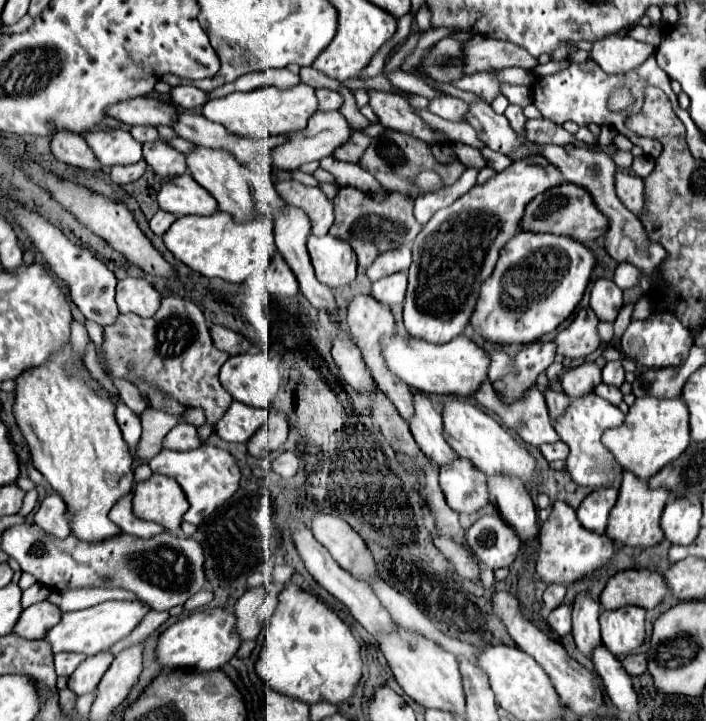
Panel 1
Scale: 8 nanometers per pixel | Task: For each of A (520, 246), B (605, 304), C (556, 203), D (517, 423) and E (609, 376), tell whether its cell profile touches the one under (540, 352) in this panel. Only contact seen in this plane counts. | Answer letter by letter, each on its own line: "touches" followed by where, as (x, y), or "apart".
A: touches (531, 342)
B: apart
C: apart
D: touches (504, 401)
E: apart

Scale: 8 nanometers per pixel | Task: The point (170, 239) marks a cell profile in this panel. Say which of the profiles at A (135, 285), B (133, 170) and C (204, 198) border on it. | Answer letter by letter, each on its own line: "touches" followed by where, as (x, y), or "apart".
A: apart
B: apart
C: touches (197, 214)

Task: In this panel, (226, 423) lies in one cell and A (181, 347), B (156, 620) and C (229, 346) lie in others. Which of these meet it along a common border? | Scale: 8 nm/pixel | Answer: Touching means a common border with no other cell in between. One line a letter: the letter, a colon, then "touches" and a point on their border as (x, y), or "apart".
A: touches (222, 413)
B: apart
C: apart

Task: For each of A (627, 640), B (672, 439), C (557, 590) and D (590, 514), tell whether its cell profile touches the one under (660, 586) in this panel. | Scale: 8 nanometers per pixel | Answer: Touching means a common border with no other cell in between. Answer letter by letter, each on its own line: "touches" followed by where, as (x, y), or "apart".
A: touches (625, 606)
B: apart
C: apart
D: apart

